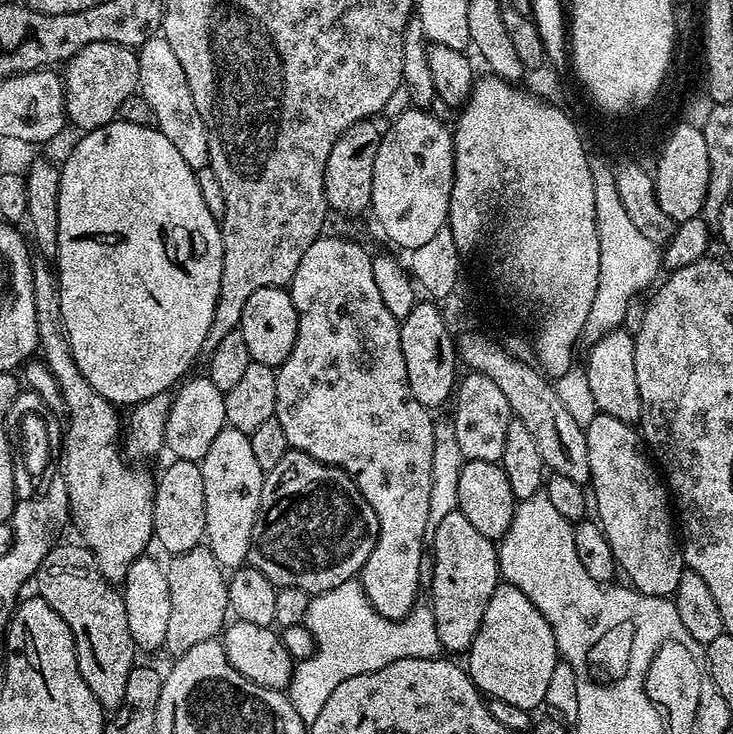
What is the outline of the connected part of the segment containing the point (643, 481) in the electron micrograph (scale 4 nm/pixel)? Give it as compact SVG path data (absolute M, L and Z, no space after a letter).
M603 414L593 415L592 418L584 428L584 437L586 450L590 454L590 496L594 501L594 512L596 508L595 519L604 527L619 571L628 575L627 583L647 596L671 597L678 586L678 578L682 578L686 571L686 565L677 533L674 531L674 512L670 507L670 493L665 481L646 455L641 433L633 425Z

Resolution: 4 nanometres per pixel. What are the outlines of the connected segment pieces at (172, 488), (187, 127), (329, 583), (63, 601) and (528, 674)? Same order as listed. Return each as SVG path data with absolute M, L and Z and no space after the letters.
M173 459L171 463L156 480L156 493L152 503L152 530L155 543L160 543L168 554L175 554L201 547L205 539L206 490L202 486L202 470L197 461Z
M162 34L151 36L138 49L138 78L139 95L144 96L146 102L150 102L154 115L158 117L160 132L166 134L170 142L174 142L186 166L197 170L208 167L210 138L206 122L202 122L202 114L198 114L198 106L194 106L194 98L186 82L186 70L182 70L182 62L178 62L174 50Z
M290 450L274 470L264 477L262 498L247 563L257 568L276 588L297 588L309 594L325 592L342 582L359 577L360 567L370 558L380 533L378 518L358 490L352 477L334 464L324 464L310 454Z
M57 543L46 554L34 577L35 591L70 626L76 643L78 670L86 686L90 686L90 694L106 710L120 710L124 708L126 682L138 664L138 649L130 636L123 595L117 589L115 592L112 589L115 587L100 573L92 552L83 543L75 543Z
M501 582L496 585L494 594L490 594L490 602L486 602L482 626L466 659L468 677L485 697L536 710L544 704L546 686L558 659L554 630L538 606L534 606L518 586Z

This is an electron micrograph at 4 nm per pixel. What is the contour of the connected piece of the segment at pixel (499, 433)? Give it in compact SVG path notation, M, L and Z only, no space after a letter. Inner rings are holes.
M474 371L464 375L459 377L454 389L454 403L450 413L458 447L465 460L499 462L506 450L506 426L514 423L510 402L506 402L506 394L502 394L494 378L486 378L486 374Z

